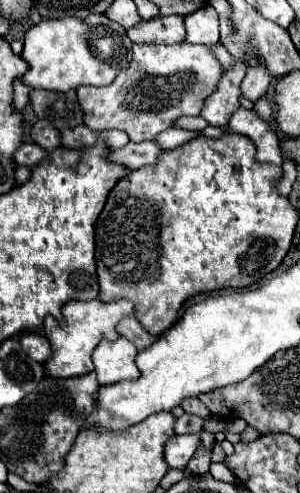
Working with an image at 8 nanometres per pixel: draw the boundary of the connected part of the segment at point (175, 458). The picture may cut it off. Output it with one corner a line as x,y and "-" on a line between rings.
174,435
164,445
164,461
168,463
168,467
184,469
198,445
198,435

